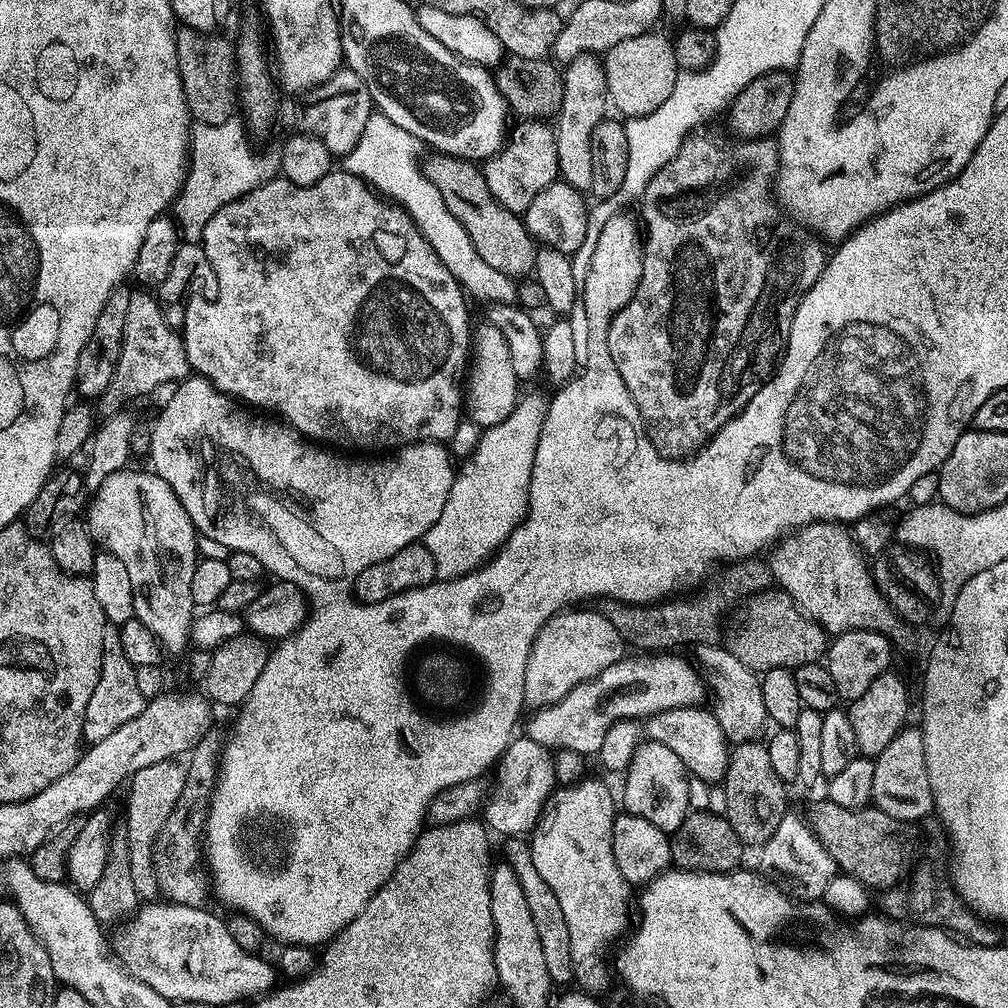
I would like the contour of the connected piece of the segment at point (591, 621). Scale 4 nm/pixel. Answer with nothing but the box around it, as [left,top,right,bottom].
[524,610,626,710]

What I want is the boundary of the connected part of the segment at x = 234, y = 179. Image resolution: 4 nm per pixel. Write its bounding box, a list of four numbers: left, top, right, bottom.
[170,122,274,244]

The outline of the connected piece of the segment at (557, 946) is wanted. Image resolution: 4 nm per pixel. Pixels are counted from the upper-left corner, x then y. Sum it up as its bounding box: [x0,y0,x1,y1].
[503,838,572,985]

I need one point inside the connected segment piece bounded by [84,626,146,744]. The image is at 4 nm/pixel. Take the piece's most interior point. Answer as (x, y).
(116, 699)

